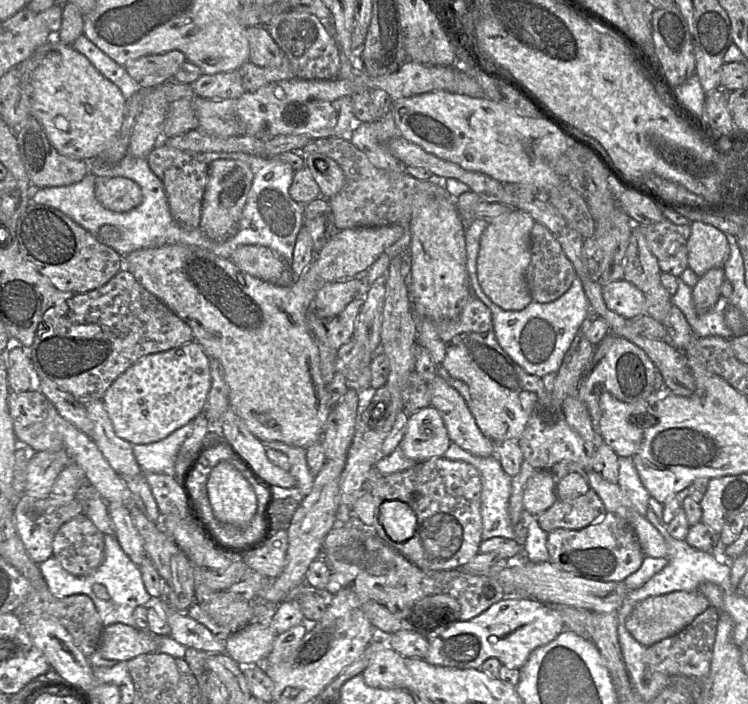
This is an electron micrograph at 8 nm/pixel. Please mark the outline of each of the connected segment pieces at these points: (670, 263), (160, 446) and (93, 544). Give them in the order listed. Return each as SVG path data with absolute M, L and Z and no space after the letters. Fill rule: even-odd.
M668 219L640 226L648 246L657 258L662 272L679 277L688 268L687 243L690 225L676 225Z
M192 421L160 441L133 445L133 454L142 472L174 476L177 453L191 432Z
M80 515L64 523L53 540L53 554L61 566L75 576L94 573L105 555L105 534Z

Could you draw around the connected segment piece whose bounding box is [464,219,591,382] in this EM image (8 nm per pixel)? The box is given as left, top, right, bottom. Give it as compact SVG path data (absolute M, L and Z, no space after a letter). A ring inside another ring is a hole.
M476 219L465 229L467 271L473 295L479 298L491 311L494 333L499 345L525 372L549 382L559 370L564 356L570 348L577 332L591 313L590 303L581 279L575 276L570 288L558 299L549 303L535 300L521 311L503 310L482 290L477 276L477 258L480 238L488 222Z

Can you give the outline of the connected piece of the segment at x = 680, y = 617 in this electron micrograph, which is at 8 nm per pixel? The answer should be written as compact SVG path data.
M674 591L668 594L651 596L636 603L626 618L626 628L643 646L650 646L672 636L710 606L708 599L697 591Z

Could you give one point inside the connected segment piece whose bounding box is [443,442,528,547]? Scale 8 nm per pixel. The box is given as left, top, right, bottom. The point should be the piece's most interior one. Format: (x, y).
(496, 485)

